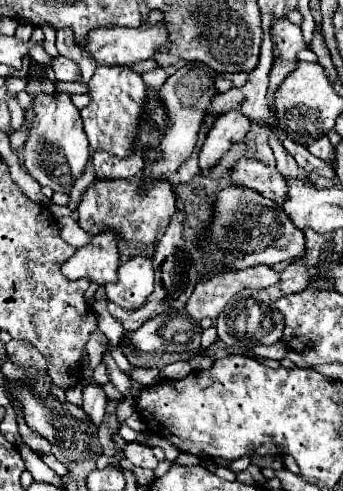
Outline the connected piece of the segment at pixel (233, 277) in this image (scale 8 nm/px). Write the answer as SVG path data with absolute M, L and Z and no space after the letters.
M261 264L245 270L231 270L223 274L213 274L205 282L199 282L187 300L187 312L193 320L201 322L203 318L217 318L225 304L243 288L267 288L279 280L279 274Z

